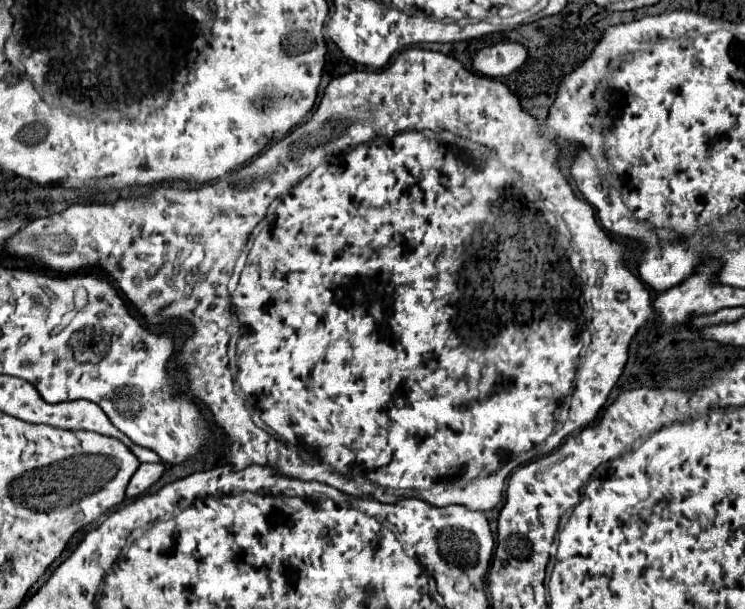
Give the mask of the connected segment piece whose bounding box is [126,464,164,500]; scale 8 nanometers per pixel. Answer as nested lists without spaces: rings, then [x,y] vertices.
[[[140,464],[126,488],[126,498],[132,500],[144,494],[154,482],[158,482],[162,472],[164,472],[164,464]]]

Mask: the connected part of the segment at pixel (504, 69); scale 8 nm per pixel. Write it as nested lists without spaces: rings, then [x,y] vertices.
[[[500,42],[478,50],[472,56],[472,68],[482,76],[498,78],[520,68],[526,62],[526,58],[528,58],[526,46],[518,42]]]

